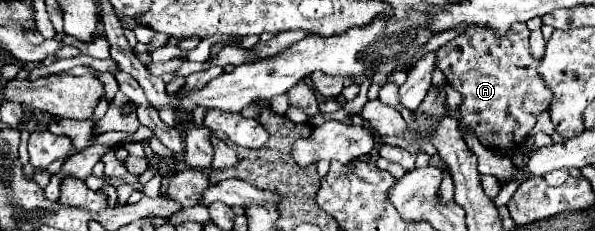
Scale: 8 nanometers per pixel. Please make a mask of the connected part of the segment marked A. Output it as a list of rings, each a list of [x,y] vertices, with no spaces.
[[[525,23],[513,25],[505,35],[497,35],[491,27],[469,25],[457,39],[437,51],[437,67],[463,97],[459,107],[463,125],[471,127],[481,145],[497,155],[525,143],[537,115],[549,109],[553,97],[537,73],[537,59],[529,53],[529,29]]]

